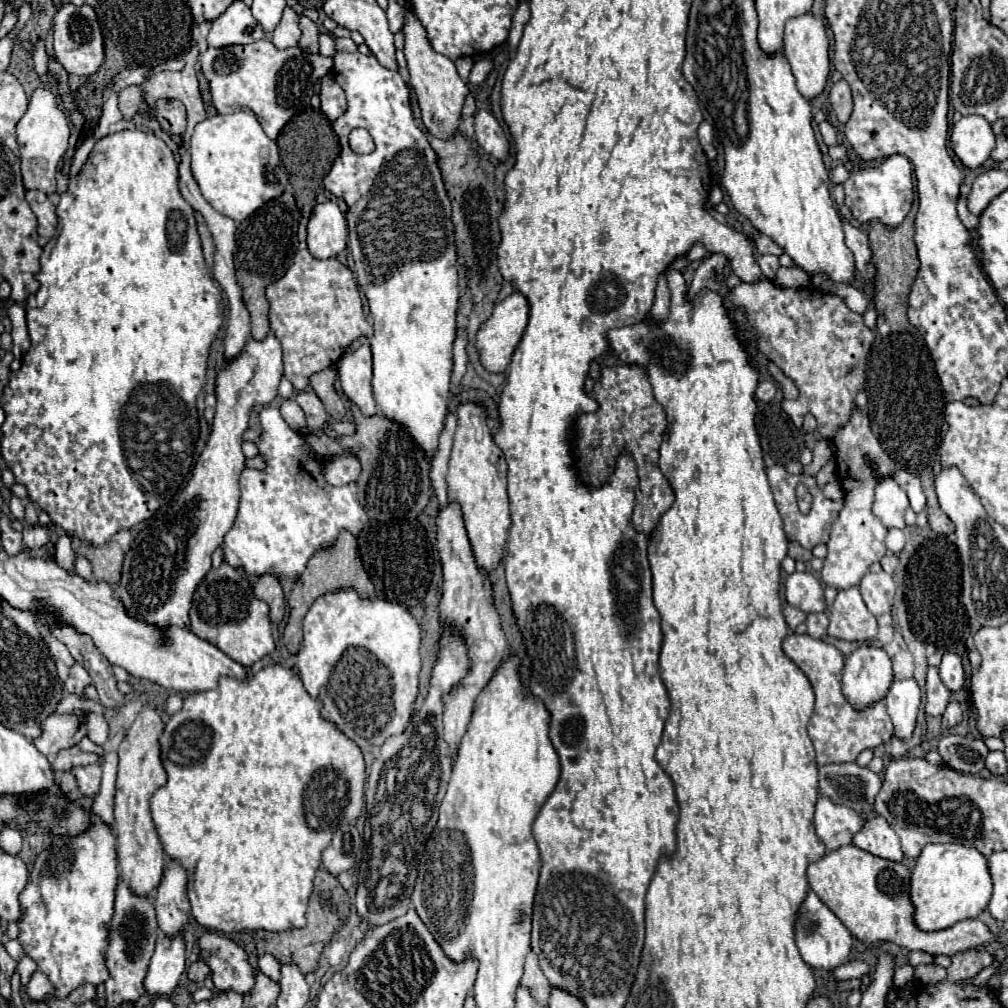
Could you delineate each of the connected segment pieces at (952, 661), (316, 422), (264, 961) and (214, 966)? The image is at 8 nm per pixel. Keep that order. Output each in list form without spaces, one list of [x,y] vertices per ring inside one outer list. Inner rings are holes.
[[[945,652],[943,654],[943,660],[939,664],[939,676],[943,680],[943,684],[951,690],[951,692],[957,692],[963,682],[965,682],[965,674],[963,674],[963,664],[961,664],[961,658],[953,652]]]
[[[313,390],[299,392],[297,394],[297,404],[303,408],[303,412],[307,416],[307,428],[309,430],[323,428],[323,424],[327,422],[327,412],[325,412],[321,400],[317,398],[317,394]]]
[[[263,954],[261,958],[259,958],[259,970],[263,972],[263,974],[267,974],[271,980],[279,980],[279,960],[277,958],[273,958],[271,954]]]
[[[209,930],[199,938],[199,956],[209,966],[213,984],[219,992],[235,990],[247,994],[255,986],[249,956],[235,940]]]

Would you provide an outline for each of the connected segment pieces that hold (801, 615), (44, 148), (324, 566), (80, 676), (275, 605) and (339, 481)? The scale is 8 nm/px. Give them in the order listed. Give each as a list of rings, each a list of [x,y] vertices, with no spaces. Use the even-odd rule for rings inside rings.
[[[787,604],[787,606],[783,608],[783,614],[785,614],[785,620],[787,620],[787,624],[789,624],[791,630],[793,630],[797,624],[805,622],[805,618],[807,618],[807,614],[805,614],[803,610],[799,610],[799,608],[791,606],[791,604]]]
[[[47,86],[35,88],[27,112],[17,124],[17,140],[21,146],[21,172],[25,188],[43,190],[47,196],[53,196],[57,190],[57,166],[69,146],[69,120],[59,108],[59,94]]]
[[[341,530],[341,534],[337,536],[337,542],[333,546],[325,546],[325,548],[317,550],[317,554],[313,554],[313,558],[309,560],[305,572],[295,580],[295,586],[289,594],[289,600],[287,600],[287,604],[289,604],[289,622],[285,626],[283,640],[285,640],[285,646],[291,654],[295,654],[299,650],[301,642],[303,642],[301,622],[303,622],[303,616],[309,610],[309,606],[315,602],[315,598],[319,598],[327,592],[345,588],[345,586],[355,588],[363,598],[375,594],[375,586],[373,586],[371,578],[367,576],[367,572],[363,568],[363,562],[361,562],[361,556],[359,556],[357,538],[353,534],[349,534],[347,530]]]
[[[73,662],[69,678],[67,678],[67,682],[63,682],[63,692],[85,696],[87,686],[91,686],[91,678],[89,678],[87,670],[79,662]]]
[[[263,574],[259,576],[259,580],[255,582],[255,588],[253,588],[255,596],[263,602],[269,604],[271,608],[271,620],[273,622],[281,622],[283,616],[285,616],[285,596],[283,596],[283,588],[281,588],[281,582],[277,576],[271,576],[271,574]]]
[[[335,456],[323,466],[323,476],[331,486],[343,486],[355,482],[361,474],[361,464],[353,456]]]

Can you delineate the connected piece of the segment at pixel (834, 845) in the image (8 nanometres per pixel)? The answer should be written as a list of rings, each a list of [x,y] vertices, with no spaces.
[[[819,796],[815,806],[815,830],[829,852],[851,844],[853,834],[857,834],[863,824],[865,818],[861,818],[857,810],[849,810],[847,806],[835,804],[827,796]]]

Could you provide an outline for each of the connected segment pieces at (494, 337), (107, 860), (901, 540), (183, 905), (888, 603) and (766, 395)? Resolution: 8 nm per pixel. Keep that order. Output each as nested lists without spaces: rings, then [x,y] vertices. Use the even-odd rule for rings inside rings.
[[[513,292],[509,298],[493,308],[491,318],[479,328],[477,348],[481,354],[481,362],[489,372],[505,372],[505,368],[509,366],[509,358],[517,348],[517,342],[521,342],[521,334],[525,332],[525,318],[529,318],[529,302],[525,302],[521,294]]]
[[[101,820],[91,822],[77,836],[57,838],[37,856],[29,884],[19,896],[23,910],[19,942],[55,984],[55,998],[67,998],[81,984],[97,986],[109,978],[103,952],[117,880],[117,838],[113,828]]]
[[[891,528],[891,530],[889,530],[889,534],[887,534],[887,538],[885,538],[885,544],[887,544],[889,552],[899,554],[899,552],[903,550],[903,546],[905,546],[905,536],[903,536],[903,532],[901,532],[901,530]]]
[[[169,858],[163,878],[157,886],[155,896],[155,910],[157,910],[157,922],[163,934],[175,936],[179,934],[187,924],[187,910],[189,910],[189,898],[187,898],[187,874],[185,868]]]
[[[879,572],[879,574],[865,574],[861,584],[861,594],[863,594],[863,602],[867,604],[867,608],[875,614],[881,616],[885,612],[891,612],[893,608],[893,596],[895,596],[895,582],[889,574]]]
[[[763,380],[763,382],[759,382],[755,396],[761,402],[771,402],[775,398],[775,392],[777,392],[777,386],[773,382],[769,382],[769,380]]]

